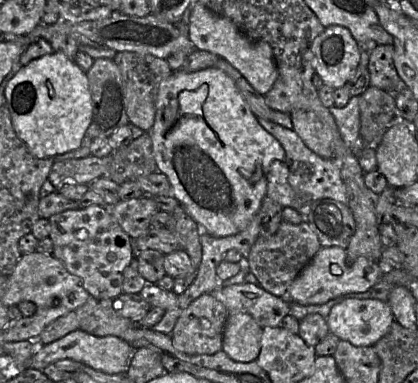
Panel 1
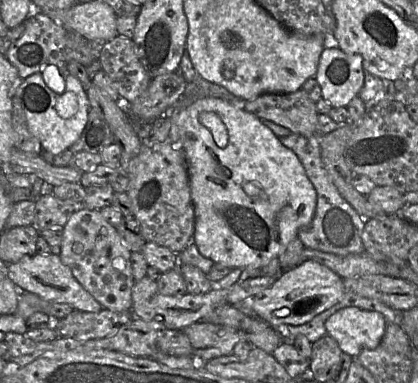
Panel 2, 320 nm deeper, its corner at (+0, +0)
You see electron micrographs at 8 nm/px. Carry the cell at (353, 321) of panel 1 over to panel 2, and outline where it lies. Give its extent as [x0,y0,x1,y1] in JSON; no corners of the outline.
[325,307,386,358]

